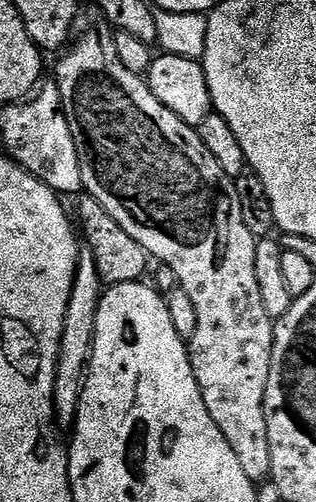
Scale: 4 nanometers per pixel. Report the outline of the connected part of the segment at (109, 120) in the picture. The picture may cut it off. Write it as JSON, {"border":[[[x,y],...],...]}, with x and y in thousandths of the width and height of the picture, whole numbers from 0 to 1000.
{"border":[[[313,48],[259,68],[253,84],[247,74],[180,125],[171,147],[193,177],[209,239],[244,285],[266,376],[275,390],[310,396],[310,404],[373,436],[399,468],[449,484],[472,514],[538,532],[566,574],[601,588],[627,625],[627,653],[589,685],[652,819],[665,819],[665,835],[690,843],[690,859],[715,867],[715,882],[741,890],[741,906],[753,906],[753,922],[785,952],[804,962],[845,960],[861,932],[835,789],[854,755],[867,635],[842,612],[829,612],[829,580],[816,580],[816,554],[804,548],[813,474],[801,472],[791,452],[766,444],[766,404],[753,404],[744,359],[709,345],[623,259],[500,205],[500,189],[475,181],[465,159],[389,129],[386,118],[373,118],[354,52]]]}

